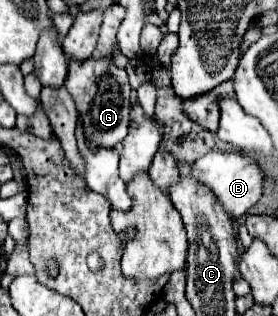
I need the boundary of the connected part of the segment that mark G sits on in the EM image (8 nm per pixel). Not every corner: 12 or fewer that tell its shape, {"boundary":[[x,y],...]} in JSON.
{"boundary":[[105,58],[69,62],[65,88],[91,150],[127,136],[131,86]]}

